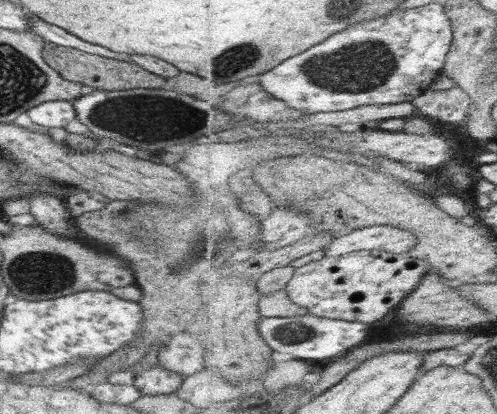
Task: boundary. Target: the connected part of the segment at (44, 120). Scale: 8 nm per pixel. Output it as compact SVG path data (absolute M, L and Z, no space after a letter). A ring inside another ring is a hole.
M53 100L27 110L30 120L46 128L65 127L73 128L77 115L70 101Z

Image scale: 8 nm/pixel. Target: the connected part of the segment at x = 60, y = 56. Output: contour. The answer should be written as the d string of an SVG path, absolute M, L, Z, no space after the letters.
M55 43L45 46L43 57L46 64L50 64L56 72L60 72L66 80L76 80L76 82L91 86L94 89L117 91L130 90L131 88L163 89L166 86L164 77L148 72L145 68L132 63L130 60L107 59L73 48L58 46Z

